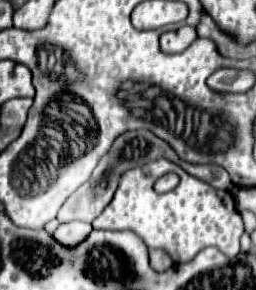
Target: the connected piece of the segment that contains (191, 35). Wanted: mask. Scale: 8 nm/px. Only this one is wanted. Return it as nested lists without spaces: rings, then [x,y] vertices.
[[[184,26],[178,30],[164,32],[160,36],[160,46],[164,52],[184,52],[196,40],[196,30],[192,26]]]

